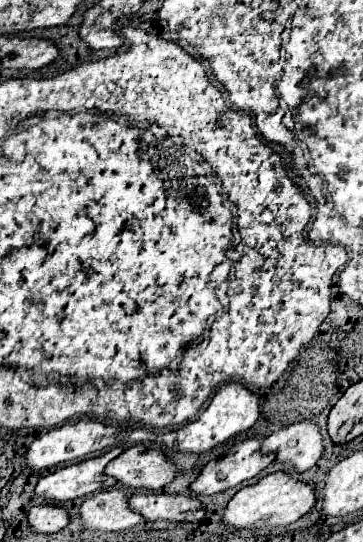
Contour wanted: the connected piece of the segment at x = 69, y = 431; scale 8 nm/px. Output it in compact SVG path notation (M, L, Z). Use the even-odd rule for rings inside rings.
M80 420L76 424L66 424L66 426L60 426L60 428L54 428L46 434L40 434L26 450L26 466L30 470L44 470L44 468L52 468L60 462L68 462L68 460L78 460L86 454L92 454L92 452L102 452L106 446L114 444L116 442L116 434L118 434L118 428L114 426L104 426L100 422L94 422L94 420Z

